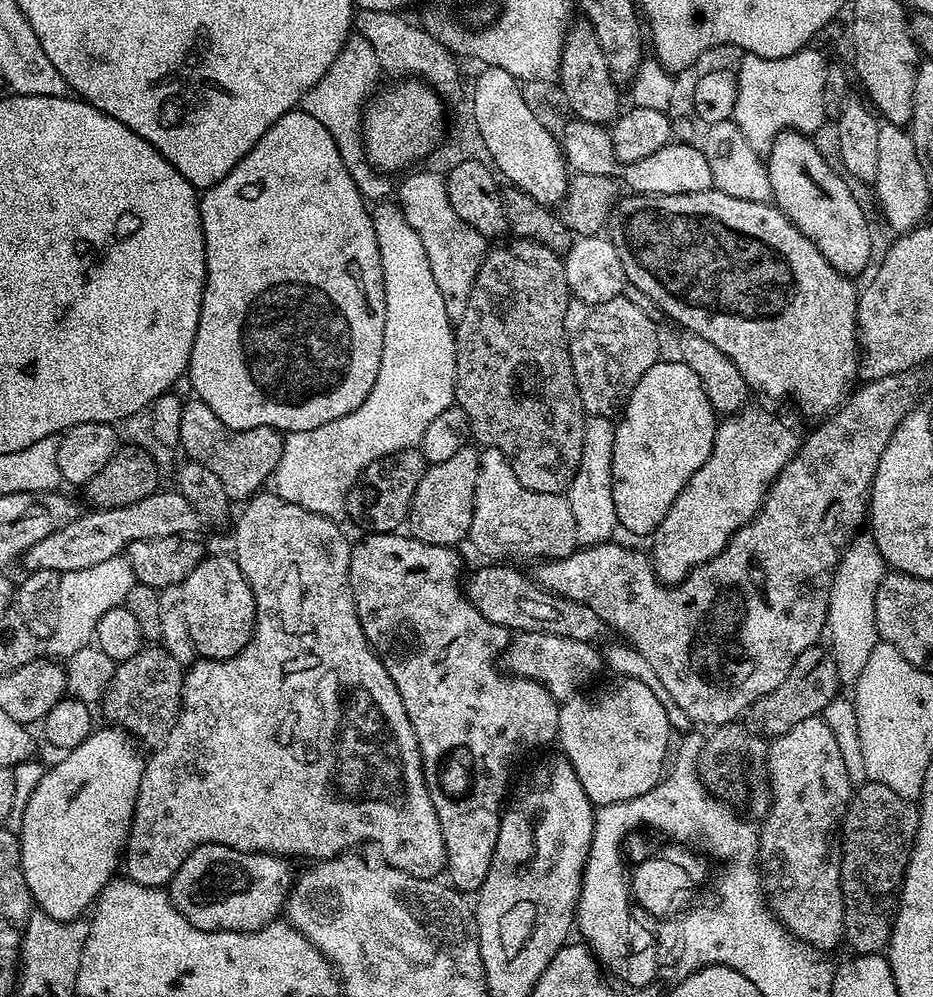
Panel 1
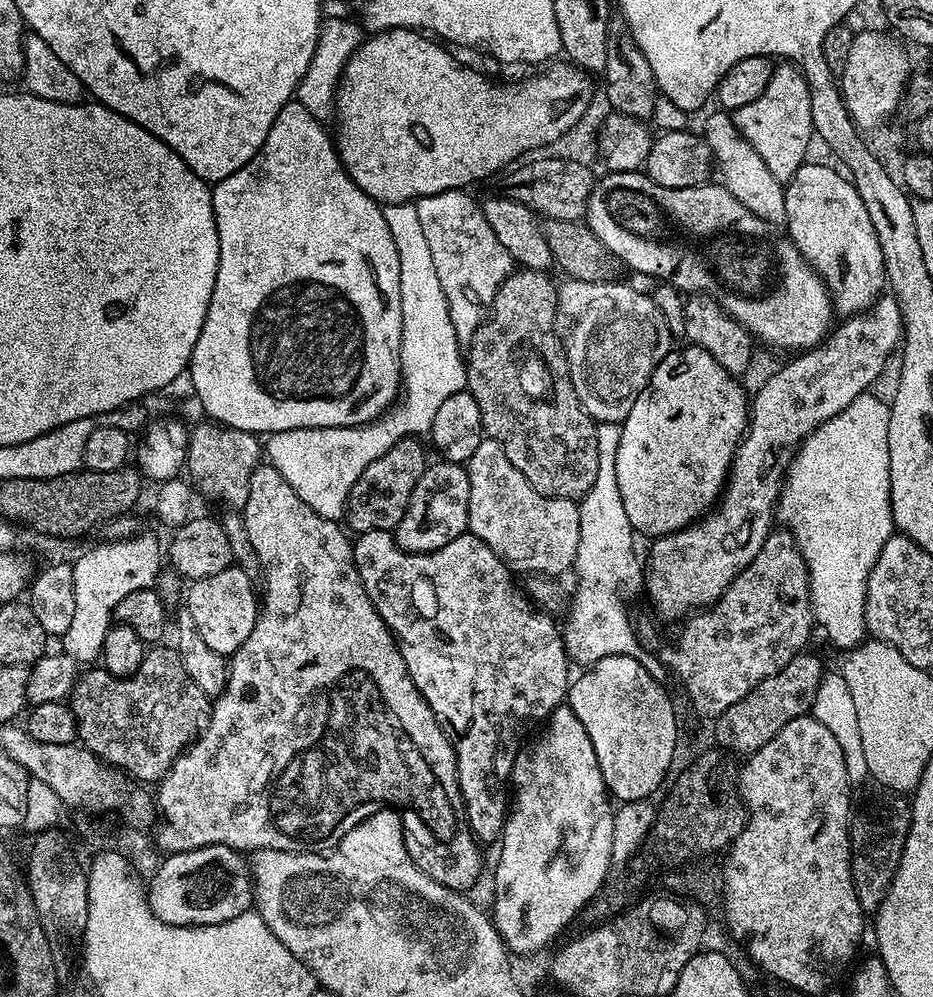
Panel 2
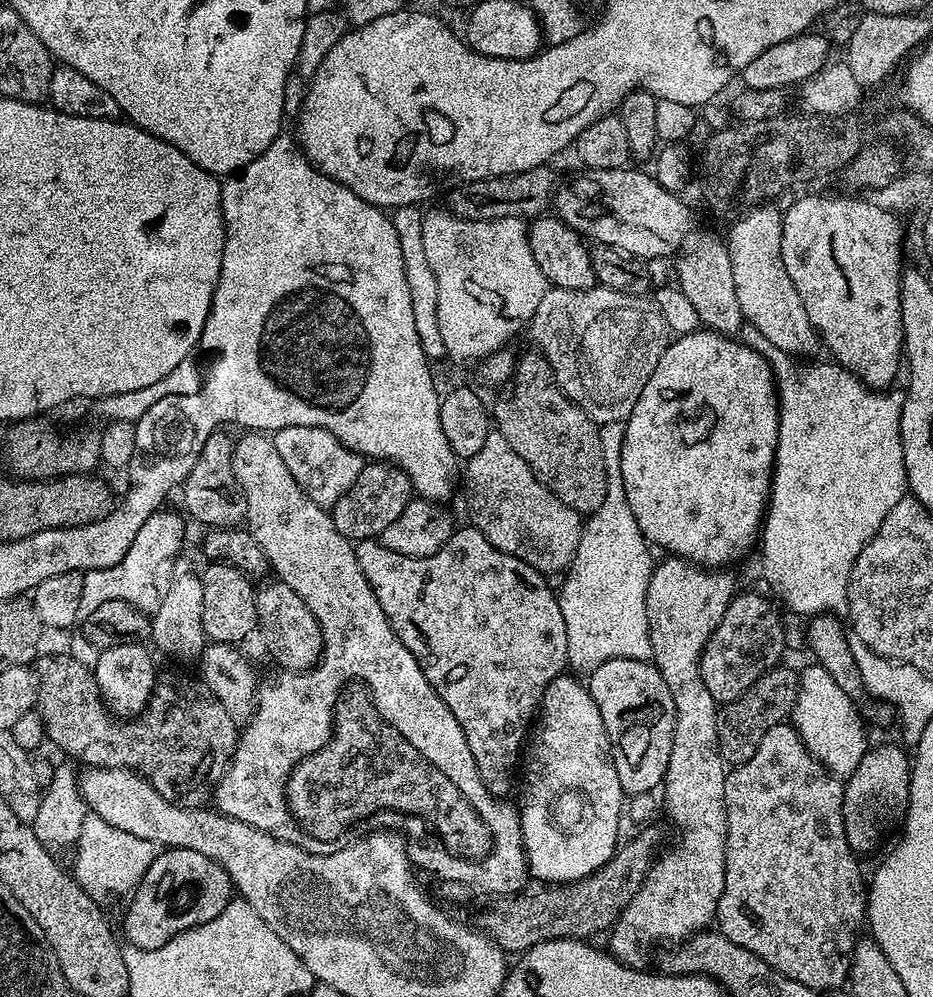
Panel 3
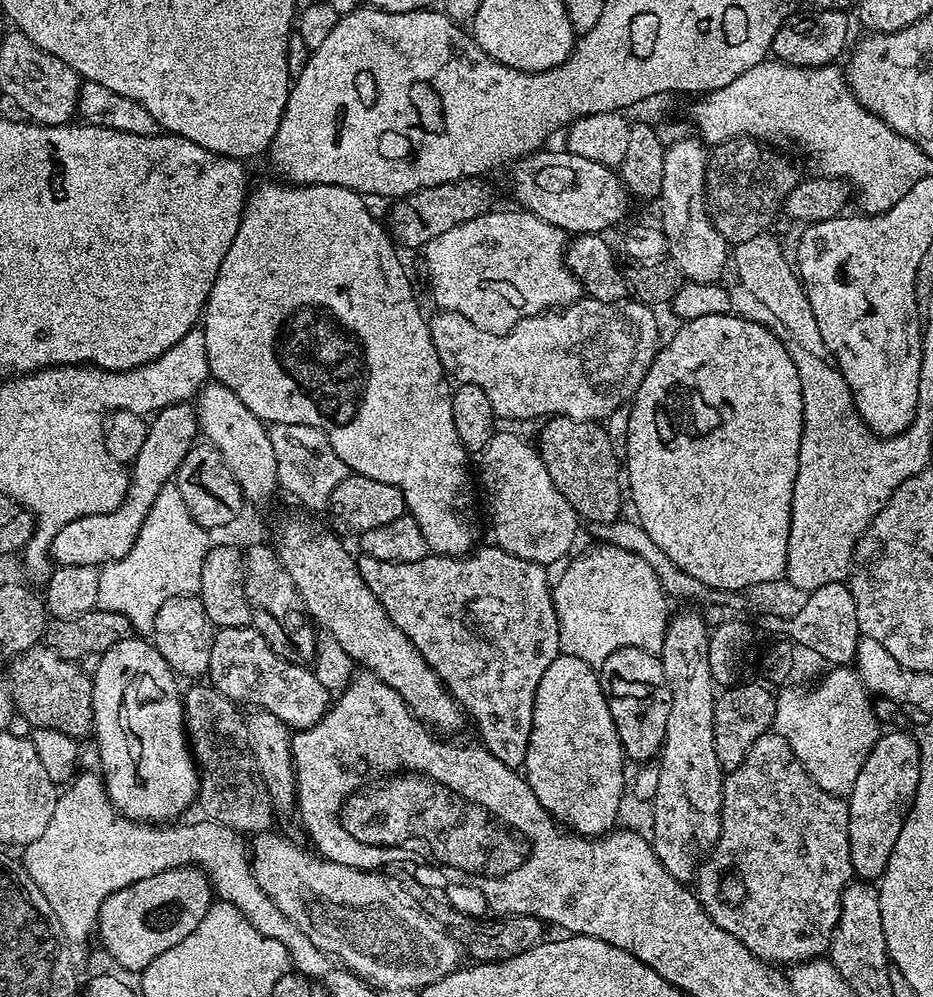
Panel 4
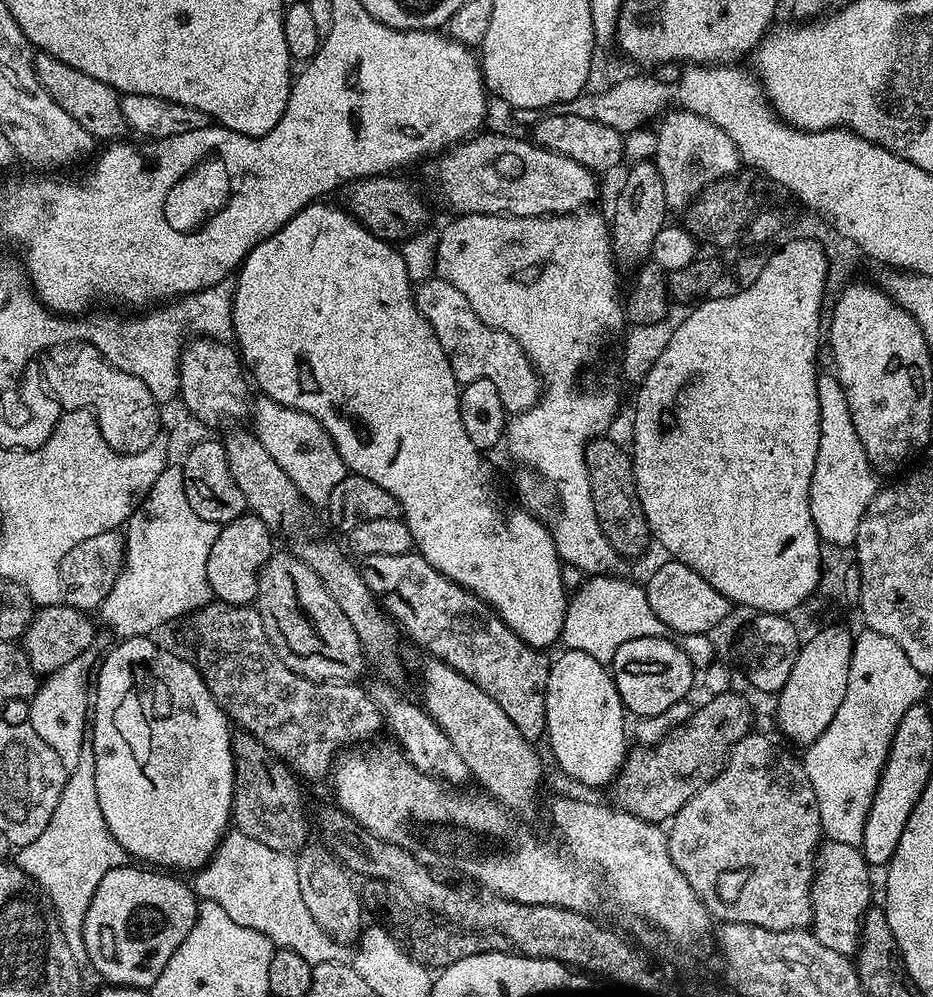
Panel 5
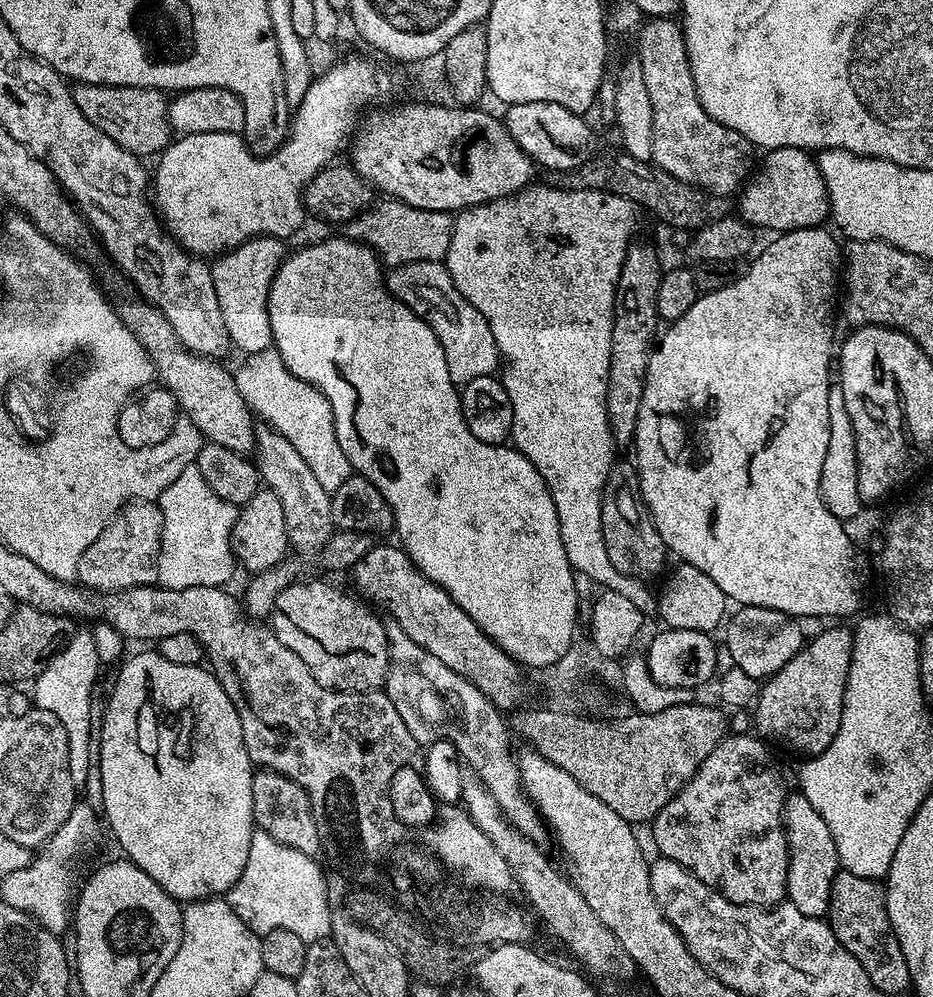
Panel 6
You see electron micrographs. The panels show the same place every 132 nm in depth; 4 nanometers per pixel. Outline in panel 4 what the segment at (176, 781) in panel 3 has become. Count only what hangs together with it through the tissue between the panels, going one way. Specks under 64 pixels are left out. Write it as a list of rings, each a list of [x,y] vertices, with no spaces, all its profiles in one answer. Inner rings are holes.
[[[41,642],[35,644],[30,650],[26,650],[15,656],[7,665],[7,679],[10,681],[13,709],[26,722],[32,724],[33,729],[53,728],[62,734],[73,738],[81,738],[93,731],[92,726],[92,677],[86,671],[83,672],[81,665],[75,660],[67,660],[56,653],[53,648]],[[196,682],[192,689],[183,693],[184,718],[186,721],[186,731],[190,737],[190,747],[192,755],[196,761],[198,775],[200,778],[200,791],[198,793],[198,808],[205,817],[222,826],[232,828],[241,834],[259,834],[267,832],[273,827],[274,818],[273,805],[270,794],[267,792],[263,779],[260,776],[255,756],[251,752],[250,742],[247,736],[247,724],[245,715],[241,712],[235,700],[226,698],[213,688],[211,683]]]

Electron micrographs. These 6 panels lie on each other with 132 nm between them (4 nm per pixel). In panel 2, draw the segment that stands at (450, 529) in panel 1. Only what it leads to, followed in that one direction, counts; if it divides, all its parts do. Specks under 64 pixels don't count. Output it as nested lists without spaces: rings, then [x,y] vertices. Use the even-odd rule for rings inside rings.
[[[429,463],[425,467],[422,478],[418,478],[414,486],[414,494],[410,494],[406,514],[402,514],[402,522],[398,522],[394,530],[396,544],[406,552],[433,552],[468,532],[470,482],[467,467],[439,463]]]

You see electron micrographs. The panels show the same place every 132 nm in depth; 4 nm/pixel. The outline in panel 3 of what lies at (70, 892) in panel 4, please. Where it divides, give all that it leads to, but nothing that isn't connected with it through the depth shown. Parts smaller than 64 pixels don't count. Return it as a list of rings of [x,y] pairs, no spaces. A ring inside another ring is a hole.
[[[90,814],[82,822],[82,834],[74,849],[74,875],[82,890],[86,890],[92,900],[105,902],[111,896],[127,897],[140,885],[140,880],[146,870],[150,870],[157,854],[158,845],[154,842],[138,838],[138,834],[118,830],[118,826],[110,826],[110,822],[106,822],[101,816]]]

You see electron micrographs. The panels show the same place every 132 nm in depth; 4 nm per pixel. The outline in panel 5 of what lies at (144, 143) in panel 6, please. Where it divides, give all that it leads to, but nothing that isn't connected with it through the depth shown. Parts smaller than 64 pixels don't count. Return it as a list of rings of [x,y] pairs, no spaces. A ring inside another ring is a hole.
[[[37,51],[34,63],[36,77],[46,94],[50,94],[50,98],[54,98],[54,102],[58,102],[58,106],[62,106],[62,110],[82,126],[82,130],[89,132],[97,141],[116,142],[123,137],[120,135],[126,132],[126,125],[120,105],[121,93],[115,88],[106,86],[106,82],[98,82],[98,78],[90,78],[90,74],[82,74],[82,70],[74,70],[74,66],[66,66],[66,62],[45,52]]]

